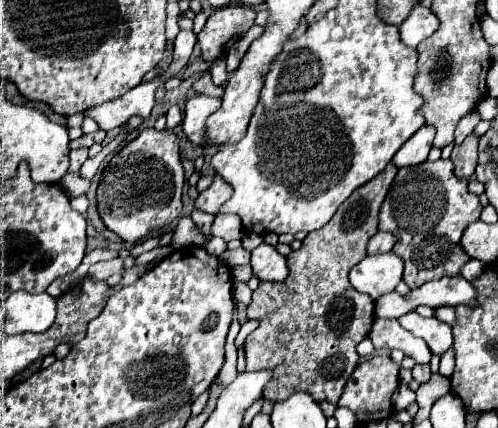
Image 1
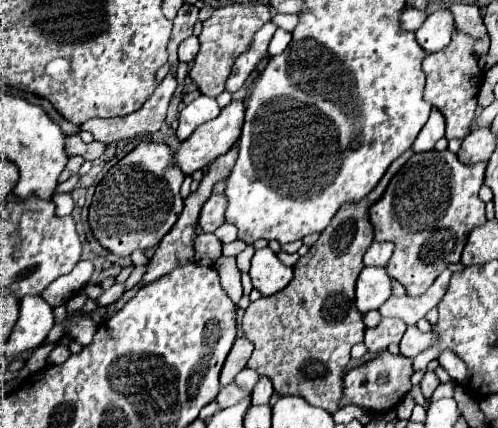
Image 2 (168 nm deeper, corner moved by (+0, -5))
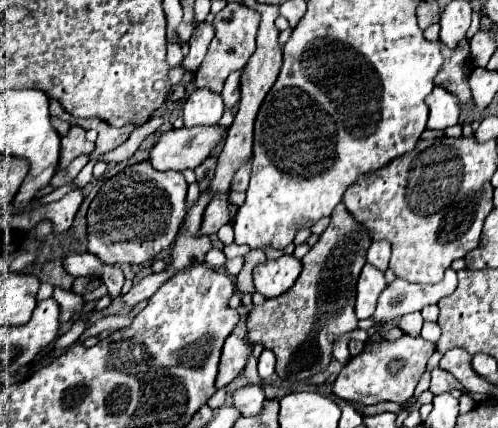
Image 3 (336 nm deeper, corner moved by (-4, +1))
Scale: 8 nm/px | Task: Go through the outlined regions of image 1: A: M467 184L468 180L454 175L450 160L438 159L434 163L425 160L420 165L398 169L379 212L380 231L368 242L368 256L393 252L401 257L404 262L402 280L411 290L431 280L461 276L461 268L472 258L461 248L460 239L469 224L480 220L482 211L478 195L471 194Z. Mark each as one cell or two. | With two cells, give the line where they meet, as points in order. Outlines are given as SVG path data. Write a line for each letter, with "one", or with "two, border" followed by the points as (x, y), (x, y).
A: two, border (380, 230), (388, 231), (395, 238), (392, 251)

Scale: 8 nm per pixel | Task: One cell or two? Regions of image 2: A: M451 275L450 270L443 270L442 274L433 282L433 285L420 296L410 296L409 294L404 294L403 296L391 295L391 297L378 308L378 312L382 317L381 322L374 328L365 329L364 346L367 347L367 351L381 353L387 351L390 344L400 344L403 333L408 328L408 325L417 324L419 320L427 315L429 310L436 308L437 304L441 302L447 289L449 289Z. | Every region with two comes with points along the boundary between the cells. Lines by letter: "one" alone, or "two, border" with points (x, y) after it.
A: two, border (382, 317), (396, 316), (407, 325)

